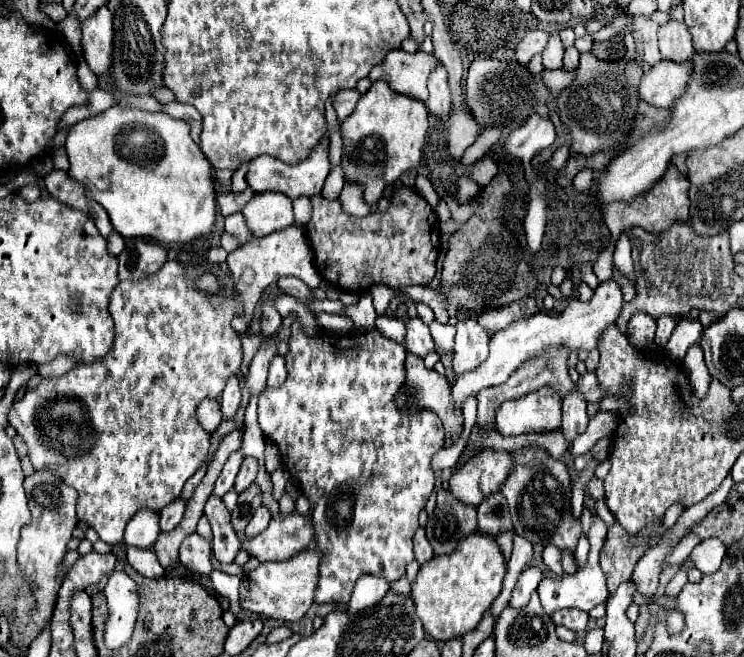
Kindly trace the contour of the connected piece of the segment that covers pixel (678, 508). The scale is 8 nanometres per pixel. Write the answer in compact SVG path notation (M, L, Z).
M681 503L673 504L665 513L665 517L663 523L665 524L665 528L671 528L682 514L685 511L685 507Z

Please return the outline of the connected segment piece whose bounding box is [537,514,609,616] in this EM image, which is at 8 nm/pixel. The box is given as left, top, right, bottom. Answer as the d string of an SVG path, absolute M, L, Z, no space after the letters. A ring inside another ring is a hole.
M593 514L591 516L591 528L589 528L589 534L593 534L589 540L591 540L591 552L589 552L589 560L585 564L583 570L575 572L575 574L563 574L559 578L543 578L541 584L539 584L539 598L541 598L541 604L545 608L545 612L551 616L553 612L561 610L561 608L579 608L579 610L585 610L589 612L595 604L599 602L605 602L607 600L607 588L605 588L605 576L599 568L599 550L603 548L603 542L605 542L605 536L607 536L607 524L597 516Z

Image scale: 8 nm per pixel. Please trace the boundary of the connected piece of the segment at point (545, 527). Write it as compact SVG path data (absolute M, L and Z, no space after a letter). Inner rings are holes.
M539 446L517 450L515 456L517 466L507 482L501 486L501 494L507 498L509 504L515 534L523 536L531 544L553 544L561 550L573 552L581 536L581 520L573 520L573 512L569 512L571 474L567 466L549 456Z

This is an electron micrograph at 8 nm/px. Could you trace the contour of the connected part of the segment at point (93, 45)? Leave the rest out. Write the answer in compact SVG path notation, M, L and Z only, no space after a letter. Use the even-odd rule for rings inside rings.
M101 6L83 22L83 48L85 60L95 76L109 72L109 64L113 64L113 14L107 6Z

